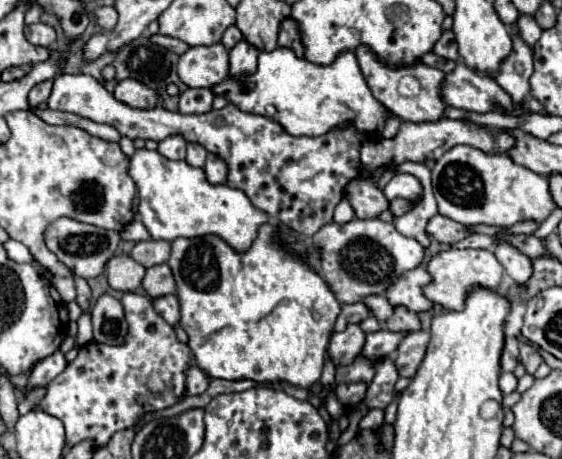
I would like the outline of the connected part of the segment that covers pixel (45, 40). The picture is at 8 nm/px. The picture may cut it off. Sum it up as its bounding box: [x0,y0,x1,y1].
[25,24,57,48]

